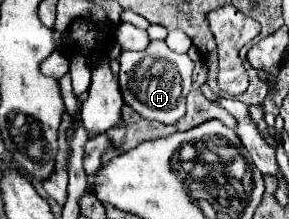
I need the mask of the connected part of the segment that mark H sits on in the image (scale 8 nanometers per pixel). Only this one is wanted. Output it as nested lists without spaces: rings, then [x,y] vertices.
[[[151,41],[145,51],[121,51],[119,55],[119,87],[123,99],[141,117],[175,123],[185,115],[185,97],[191,91],[193,61],[189,55],[179,55],[167,47],[165,41]]]

